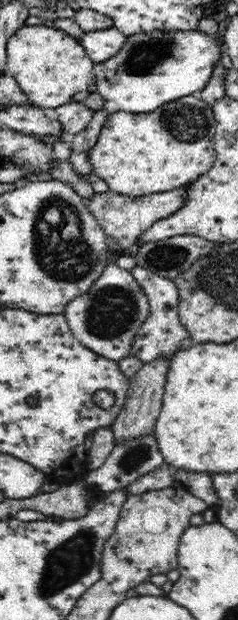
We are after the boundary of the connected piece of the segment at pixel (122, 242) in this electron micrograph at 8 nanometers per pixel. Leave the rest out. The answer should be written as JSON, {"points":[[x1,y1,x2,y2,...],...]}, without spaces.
{"points":[[184,185,166,192,136,198,116,194,110,190,101,193,93,192,92,198,86,198,84,202,105,231,109,250,127,250,129,246,137,242,137,238,143,235,152,224,172,216,176,210,180,210,180,206,184,206,186,190,188,190,189,186]]}

